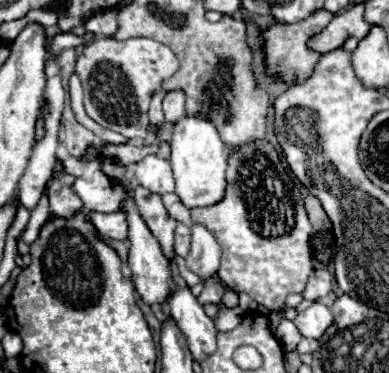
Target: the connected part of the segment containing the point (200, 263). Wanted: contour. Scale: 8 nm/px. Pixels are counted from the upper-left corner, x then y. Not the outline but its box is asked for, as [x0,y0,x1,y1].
[186,224,220,278]

